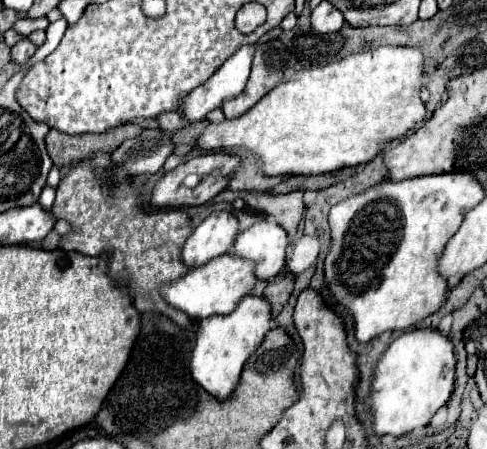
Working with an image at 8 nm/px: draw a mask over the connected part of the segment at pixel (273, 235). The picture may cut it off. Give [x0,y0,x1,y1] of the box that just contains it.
[231,219,287,279]

